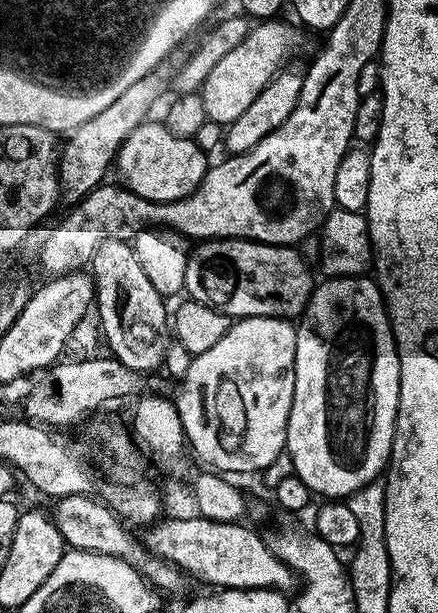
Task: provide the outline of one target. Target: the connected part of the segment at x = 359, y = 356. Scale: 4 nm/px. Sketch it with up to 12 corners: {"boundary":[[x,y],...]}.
{"boundary":[[371,278],[296,327],[286,453],[340,501],[392,457],[400,355]]}

